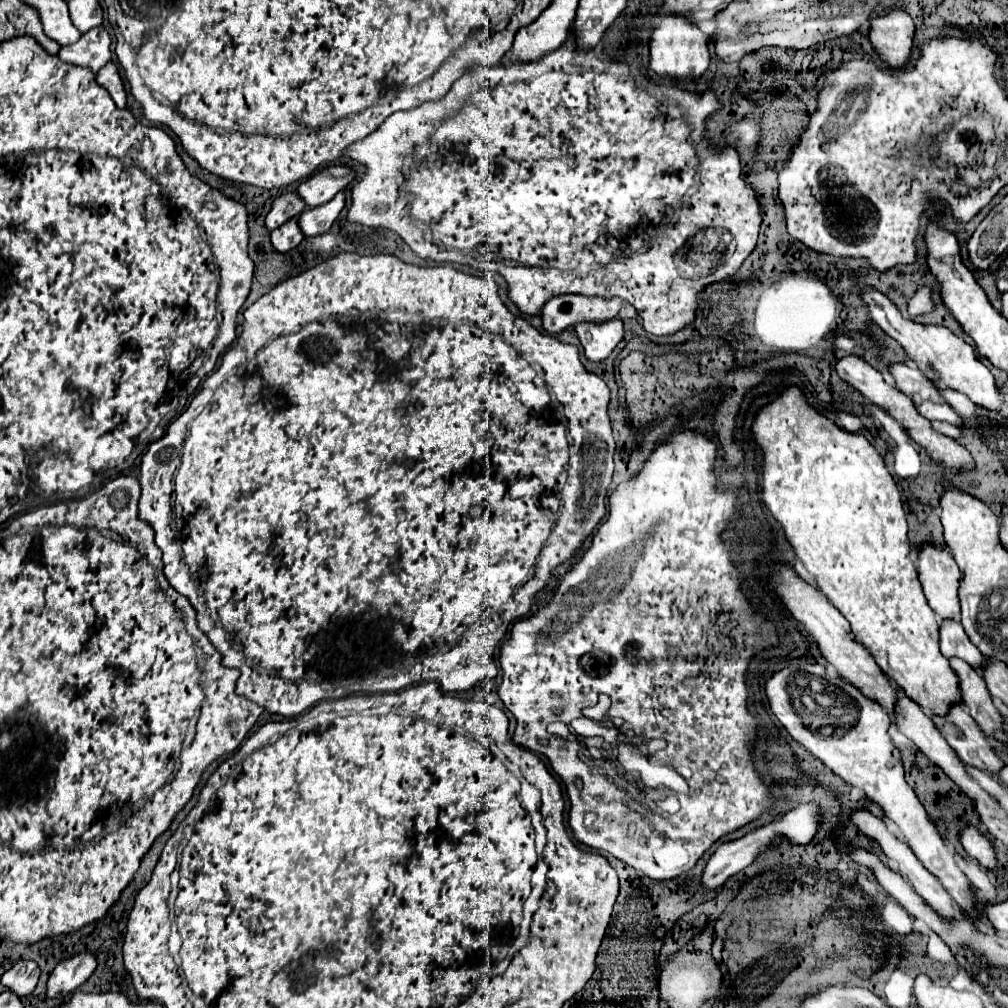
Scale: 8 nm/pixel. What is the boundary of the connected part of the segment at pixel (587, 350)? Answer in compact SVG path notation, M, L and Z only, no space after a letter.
M612 318L608 322L578 322L574 328L580 336L586 358L594 362L602 362L624 334L620 318Z

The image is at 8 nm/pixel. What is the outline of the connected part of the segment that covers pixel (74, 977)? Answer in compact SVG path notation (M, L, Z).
M90 952L74 954L74 956L58 962L46 982L46 994L50 998L70 994L72 990L82 986L92 976L96 966L98 966L98 958Z

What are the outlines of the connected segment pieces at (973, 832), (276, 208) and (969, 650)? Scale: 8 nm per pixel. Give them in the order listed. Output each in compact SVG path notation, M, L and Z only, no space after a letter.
M966 828L960 834L960 842L968 856L976 858L984 868L994 868L996 866L996 856L990 846L990 842L976 830L976 828Z
M296 192L278 196L278 198L272 202L270 214L266 216L266 228L268 228L268 230L278 228L278 226L284 224L286 220L298 216L304 208L306 208L306 204L304 204L304 200L302 200Z
M942 620L940 650L946 658L958 656L964 662L972 664L976 670L980 670L980 666L984 662L982 652L968 640L968 636L966 636L966 632L958 620Z

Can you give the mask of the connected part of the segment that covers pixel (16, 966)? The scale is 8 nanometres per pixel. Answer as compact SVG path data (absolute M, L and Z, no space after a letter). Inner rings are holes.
M18 960L12 964L10 970L6 970L2 974L2 984L18 996L28 996L34 992L38 976L40 976L40 970L38 970L36 962Z

